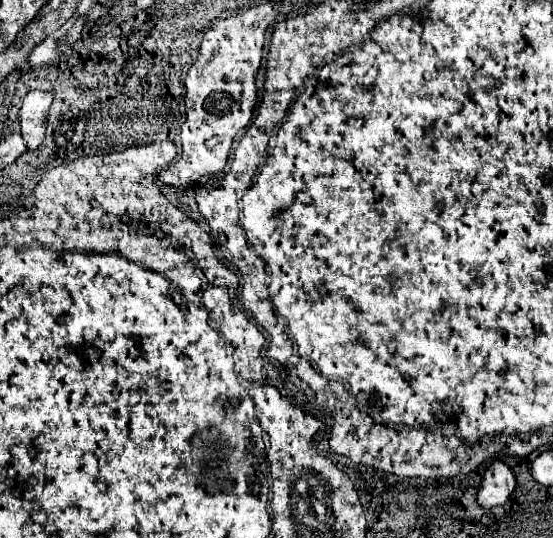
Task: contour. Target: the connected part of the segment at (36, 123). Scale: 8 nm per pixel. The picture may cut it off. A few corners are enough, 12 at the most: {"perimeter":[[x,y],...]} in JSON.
{"perimeter":[[31,90],[21,106],[21,136],[37,150],[53,94]]}

